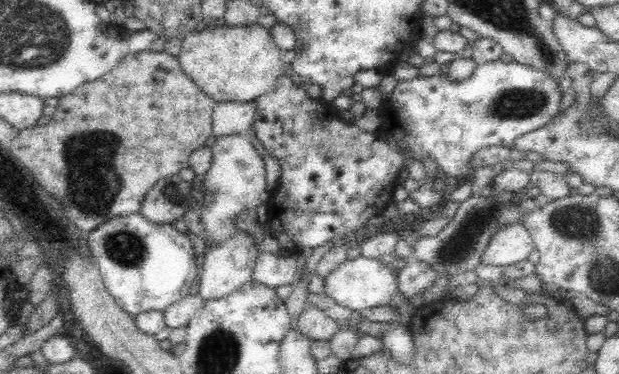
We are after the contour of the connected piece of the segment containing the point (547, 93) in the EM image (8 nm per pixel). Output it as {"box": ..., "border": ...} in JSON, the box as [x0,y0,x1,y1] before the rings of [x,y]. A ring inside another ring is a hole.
{"box":[375,60,560,177],"border":[[[515,60],[477,64],[473,74],[461,82],[449,80],[447,74],[398,81],[393,93],[383,101],[379,110],[383,123],[375,133],[401,151],[405,158],[401,169],[409,167],[410,157],[420,161],[429,157],[447,176],[467,177],[472,153],[477,149],[512,146],[515,138],[543,127],[560,109],[560,81]]]}

